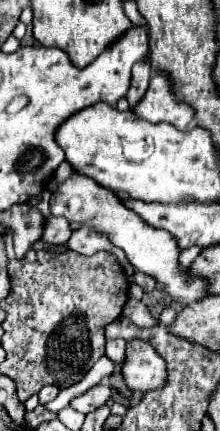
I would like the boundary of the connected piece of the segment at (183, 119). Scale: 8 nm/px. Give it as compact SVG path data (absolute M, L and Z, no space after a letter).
M156 71L152 73L148 91L138 101L138 105L132 107L132 113L150 123L170 123L180 131L186 131L188 123L194 117L192 107L178 103L172 93L170 81L166 81L166 77Z

